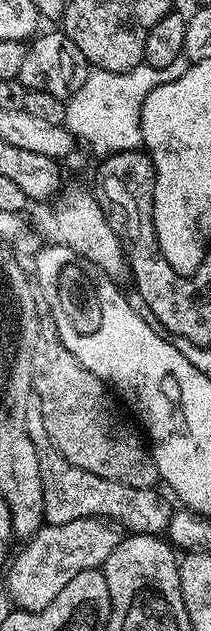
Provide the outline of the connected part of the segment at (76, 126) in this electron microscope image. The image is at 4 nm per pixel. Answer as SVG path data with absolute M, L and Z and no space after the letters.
M182 55L170 66L155 68L142 63L125 72L89 71L82 90L78 90L66 104L66 127L77 141L85 140L99 154L130 152L141 147L140 111L146 98L158 86L174 82L186 74L189 59Z

